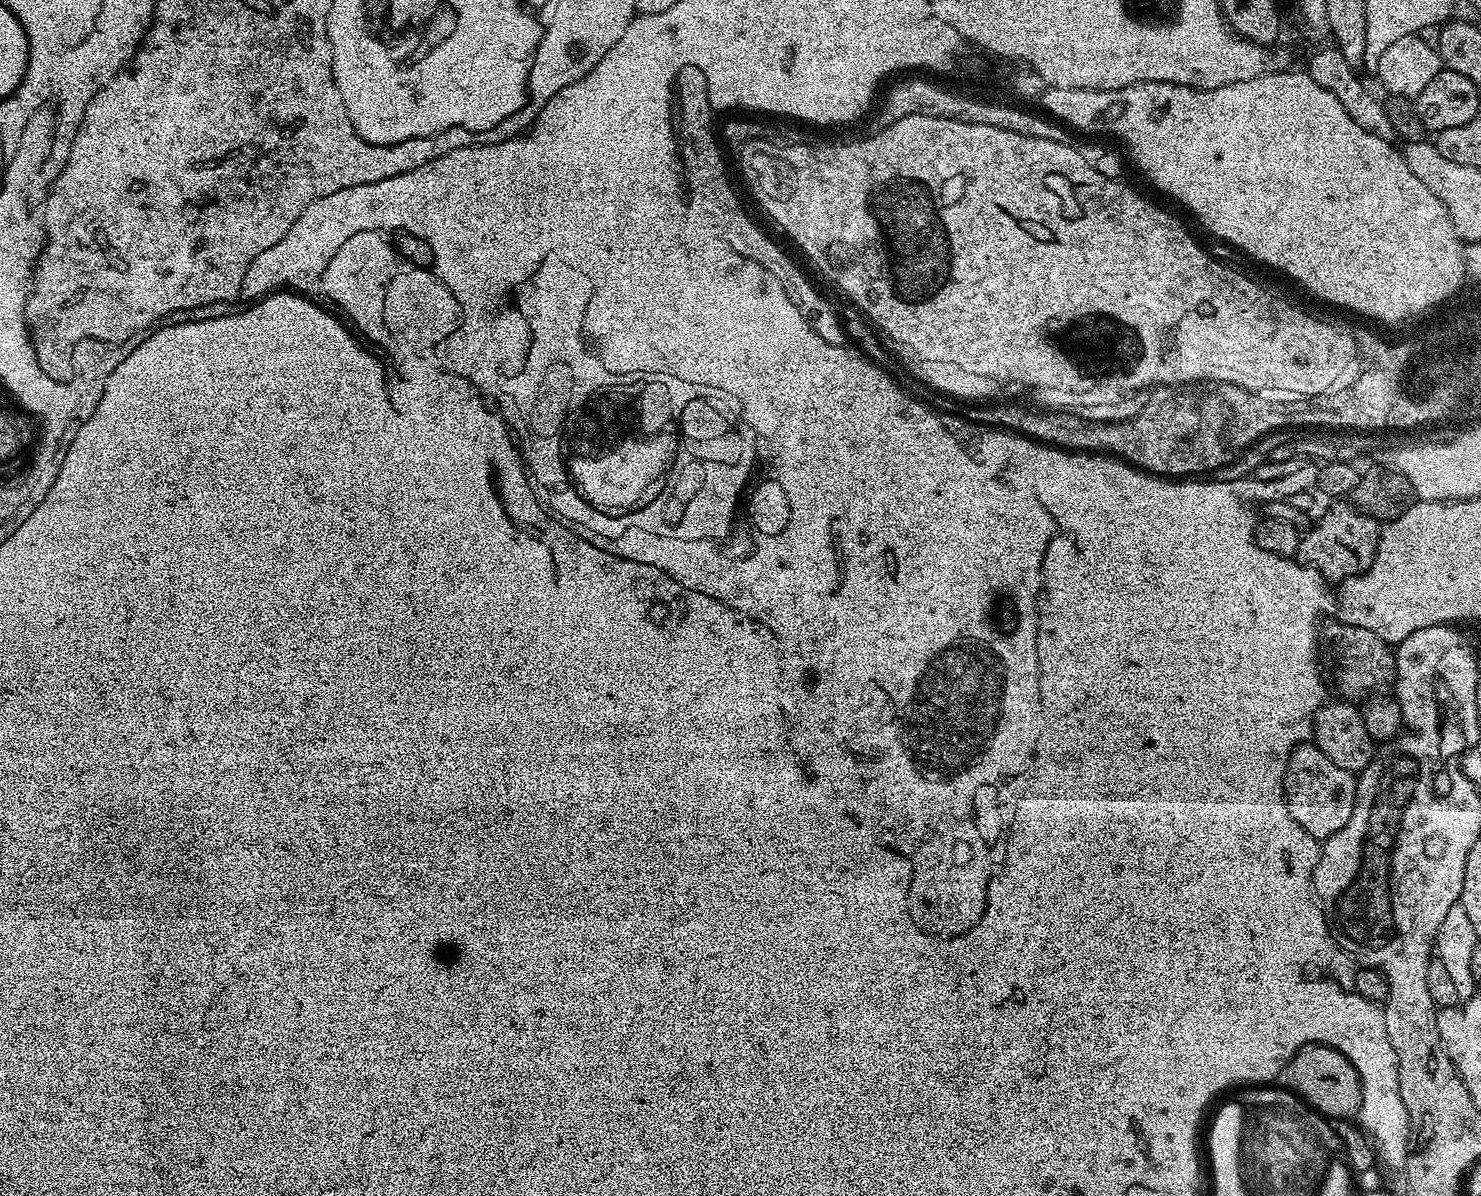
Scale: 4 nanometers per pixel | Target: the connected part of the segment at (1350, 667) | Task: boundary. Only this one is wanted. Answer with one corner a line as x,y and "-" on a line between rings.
1332,618
1319,629
1318,644
1322,649
1323,659
1332,663
1332,672
1340,683
1340,692
1344,695
1341,697
1345,701
1363,702
1377,690
1387,689
1384,687
1387,684
1389,687
1396,679
1396,654
1393,645
1378,638
1374,630
1350,626

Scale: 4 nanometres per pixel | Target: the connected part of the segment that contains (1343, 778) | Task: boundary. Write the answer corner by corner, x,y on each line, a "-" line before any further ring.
1305,742
1293,748
1288,759
1286,774
1284,775
1284,796
1288,800
1290,814
1294,814
1294,822
1298,822
1298,826
1302,826
1302,830
1306,830
1306,834
1310,834
1316,840
1323,842
1329,836
1336,836
1338,830
1342,830
1342,826
1346,826
1346,822
1354,819
1357,810
1357,783
1357,777
1353,773
1342,770
1342,766
1330,762
1330,758
1326,758
1326,754
1322,754
1322,750
1317,744

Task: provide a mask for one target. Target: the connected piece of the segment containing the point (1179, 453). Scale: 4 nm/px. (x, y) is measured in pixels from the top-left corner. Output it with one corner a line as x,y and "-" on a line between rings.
1196,383
1179,386
1164,386
1153,391
1152,396
1129,420
1087,420
1076,412
1047,412
1044,408
1031,408
1028,404
1007,404
1001,398
984,398
973,403
968,416
976,424
989,424
992,430
1007,430
1019,434
1033,442
1045,446
1055,446
1081,454
1107,454
1119,458
1134,468
1143,468
1153,476
1165,478
1196,478
1201,474
1215,473
1217,468
1225,468
1241,450
1220,440
1222,416
1218,404
1212,400
1196,400

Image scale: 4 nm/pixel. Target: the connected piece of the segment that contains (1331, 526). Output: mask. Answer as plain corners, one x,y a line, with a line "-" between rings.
1344,500
1335,501
1318,520
1314,528
1301,535
1295,559
1300,564
1313,567
1322,580
1339,584
1350,576
1365,572
1373,564
1380,537
1379,521
1356,509

